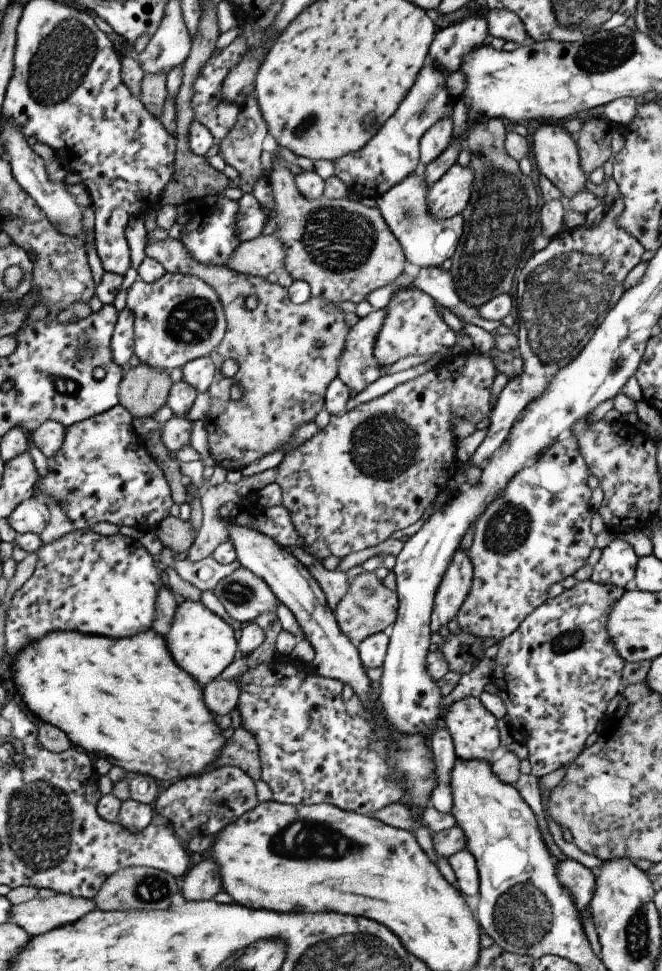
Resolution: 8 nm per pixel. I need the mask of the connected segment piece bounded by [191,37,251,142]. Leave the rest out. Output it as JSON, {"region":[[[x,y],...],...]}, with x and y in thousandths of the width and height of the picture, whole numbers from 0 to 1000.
{"region":[[[358,38],[335,51],[325,49],[317,60],[308,65],[308,68],[304,68],[301,77],[290,88],[289,110],[295,117],[295,124],[314,132],[326,146],[334,145],[343,139],[343,136],[347,136],[347,133],[355,130],[358,117],[361,116],[361,110],[353,106],[334,105],[334,93],[338,81],[347,72],[366,62],[378,46],[379,41]]]}

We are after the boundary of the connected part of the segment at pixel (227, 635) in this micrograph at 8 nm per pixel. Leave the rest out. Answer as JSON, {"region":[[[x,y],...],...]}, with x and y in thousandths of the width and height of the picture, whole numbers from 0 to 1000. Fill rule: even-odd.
{"region":[[[270,618],[260,643],[249,653],[249,660],[270,687],[301,702],[302,706],[308,706],[332,697],[353,680],[356,669],[361,669],[353,650],[352,643],[344,643],[304,618]]]}

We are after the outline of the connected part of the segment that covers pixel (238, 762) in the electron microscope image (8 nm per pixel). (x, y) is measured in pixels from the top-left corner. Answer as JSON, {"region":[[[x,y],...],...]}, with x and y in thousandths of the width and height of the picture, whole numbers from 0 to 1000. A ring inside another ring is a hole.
{"region":[[[366,747],[353,753],[314,793],[341,788],[364,791],[385,804],[396,801],[390,765],[382,755]]]}

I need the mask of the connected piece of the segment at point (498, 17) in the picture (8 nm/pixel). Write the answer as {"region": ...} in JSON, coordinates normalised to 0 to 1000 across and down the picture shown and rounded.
{"region":[[[761,9],[737,11],[736,15],[736,28],[740,36],[760,39],[764,43],[773,41],[787,46],[796,39],[801,39],[796,37],[785,18],[773,11]]]}

